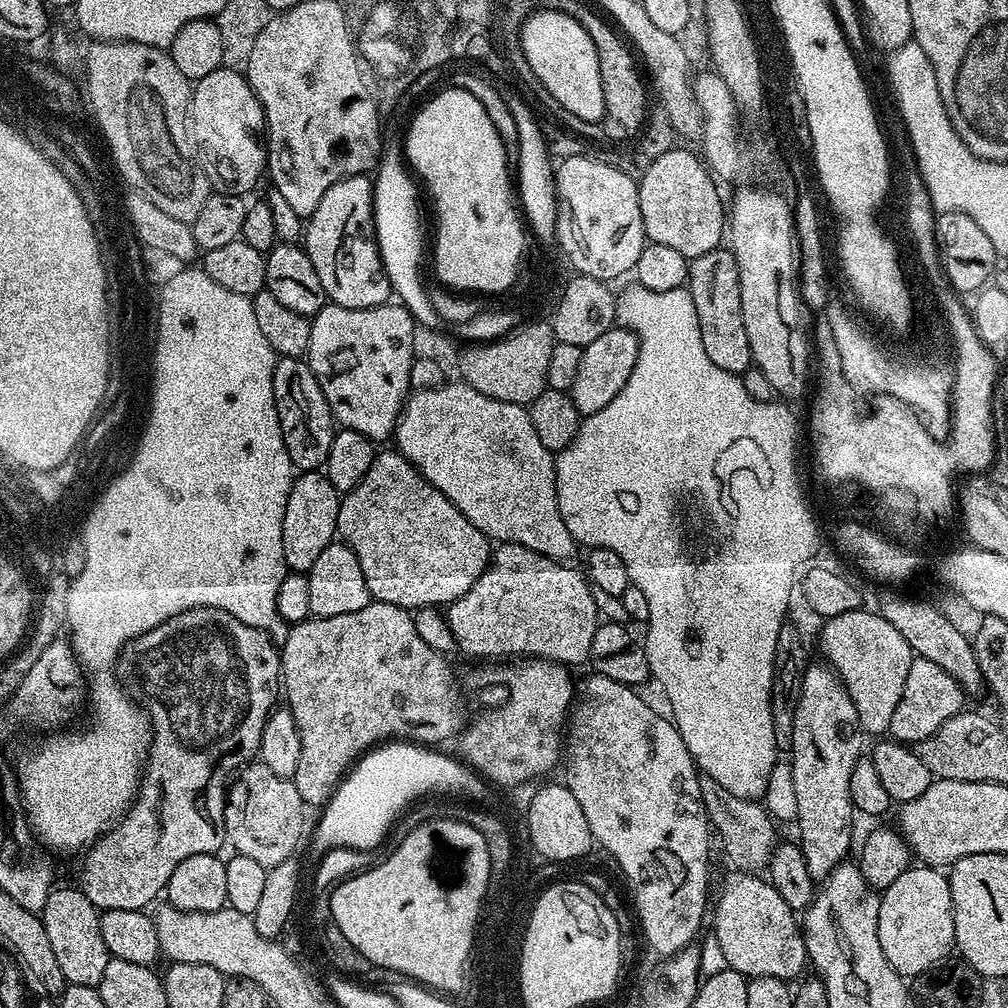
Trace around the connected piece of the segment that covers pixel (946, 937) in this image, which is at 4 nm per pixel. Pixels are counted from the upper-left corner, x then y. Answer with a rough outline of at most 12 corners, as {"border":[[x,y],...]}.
{"border":[[909,866],[880,892],[878,942],[905,978],[956,943],[948,876]]}

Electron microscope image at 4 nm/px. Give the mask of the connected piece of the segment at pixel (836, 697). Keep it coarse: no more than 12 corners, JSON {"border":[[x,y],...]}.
{"border":[[809,663],[792,796],[813,881],[843,863],[865,733],[835,668]]}

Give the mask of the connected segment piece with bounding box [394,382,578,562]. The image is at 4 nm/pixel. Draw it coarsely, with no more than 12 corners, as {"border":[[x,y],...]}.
{"border":[[445,382],[395,447],[489,541],[571,561],[525,405]]}

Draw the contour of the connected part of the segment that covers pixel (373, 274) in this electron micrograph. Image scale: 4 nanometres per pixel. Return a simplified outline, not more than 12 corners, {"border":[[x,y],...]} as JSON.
{"border":[[348,176],[307,217],[302,247],[324,295],[389,303],[374,184]]}

